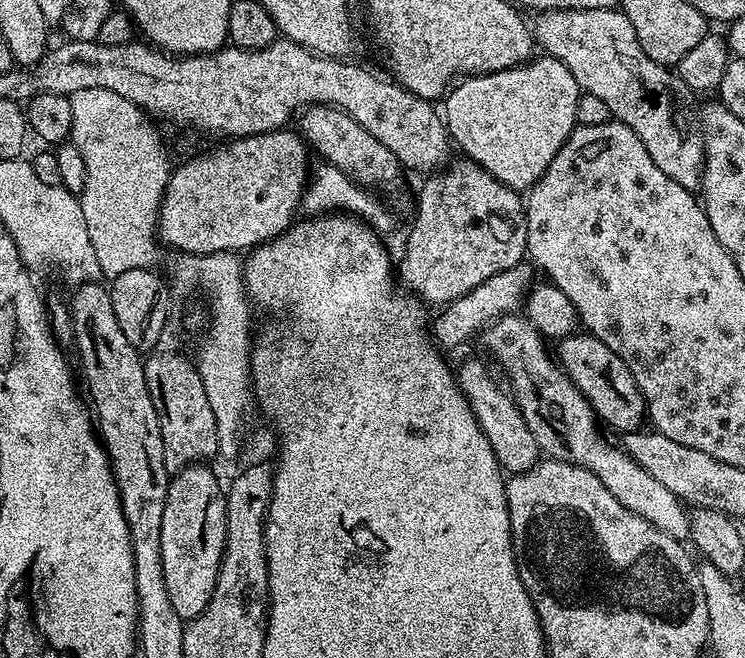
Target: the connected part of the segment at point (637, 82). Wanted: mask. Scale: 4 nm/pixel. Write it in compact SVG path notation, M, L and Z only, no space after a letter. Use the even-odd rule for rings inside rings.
M619 7L599 8L598 10L550 10L549 12L539 13L536 18L536 24L534 20L535 43L539 47L541 44L544 47L543 51L547 55L556 60L561 60L566 66L566 70L570 70L570 74L574 74L580 89L594 94L594 98L602 98L602 102L606 102L606 106L612 111L613 117L622 121L626 126L630 126L630 130L634 130L634 134L638 134L638 138L642 138L642 146L646 146L646 151L650 153L650 158L654 158L654 166L658 166L658 170L663 170L665 174L670 174L670 178L674 178L674 182L678 182L678 186L682 186L687 192L695 193L701 187L704 178L704 133L698 104L696 108L695 98L697 99L697 97L671 67L654 62L654 58L646 58L646 50L642 50L642 46L638 42L638 34L634 34L634 26L630 26L630 18L626 18L623 10Z

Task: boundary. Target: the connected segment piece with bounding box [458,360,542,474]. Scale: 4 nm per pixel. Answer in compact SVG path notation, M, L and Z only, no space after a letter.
M468 360L458 368L460 389L470 402L478 424L482 426L482 434L486 434L501 469L508 474L525 472L540 463L542 453L538 442L534 442L530 426L526 426L526 418L522 418L522 410L516 405L515 395L505 387L501 377L497 376L480 360Z

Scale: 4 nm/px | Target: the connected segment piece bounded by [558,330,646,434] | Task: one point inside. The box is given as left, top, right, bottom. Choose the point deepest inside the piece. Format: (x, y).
(602, 377)

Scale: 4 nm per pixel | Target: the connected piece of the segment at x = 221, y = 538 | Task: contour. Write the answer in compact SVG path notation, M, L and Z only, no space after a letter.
M207 463L192 464L188 468L182 469L175 473L168 481L168 493L166 494L166 510L162 510L162 574L166 574L166 591L170 594L170 606L178 610L180 619L185 622L191 622L206 610L210 598L214 594L214 586L218 582L220 573L220 563L224 561L224 543L228 540L228 498L226 495L225 485L220 485L220 480L214 473L208 469Z

